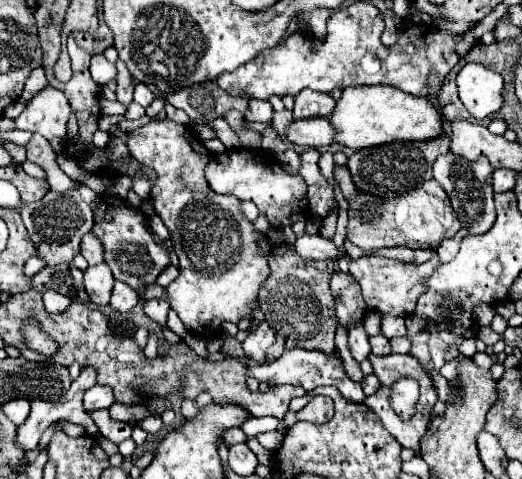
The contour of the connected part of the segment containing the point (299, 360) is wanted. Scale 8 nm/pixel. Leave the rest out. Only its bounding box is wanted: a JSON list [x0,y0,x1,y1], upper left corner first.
[247,348,365,402]

